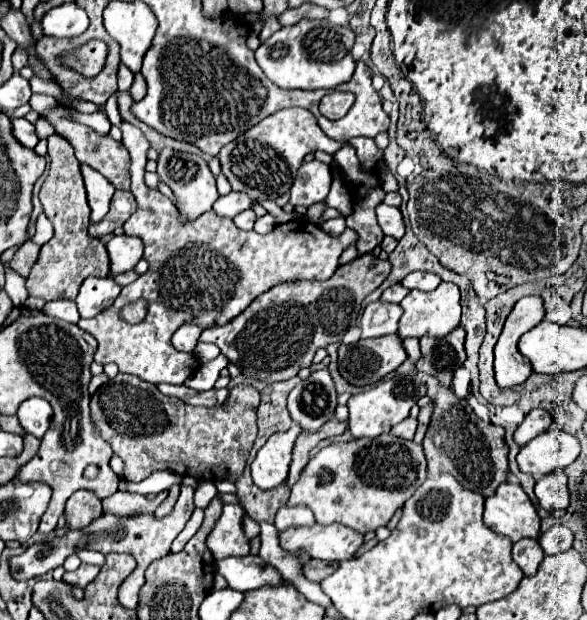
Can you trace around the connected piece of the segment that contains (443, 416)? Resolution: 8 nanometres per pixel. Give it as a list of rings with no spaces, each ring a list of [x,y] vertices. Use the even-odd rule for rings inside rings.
[[[423,378],[423,380],[427,386],[427,394],[435,402],[431,424],[423,440],[429,476],[449,472],[465,488],[479,492],[483,496],[491,496],[499,484],[507,482],[509,448],[505,444],[505,428],[481,422],[475,416],[473,408],[467,404],[467,400],[459,400],[453,394],[453,390],[443,388],[435,378]]]

